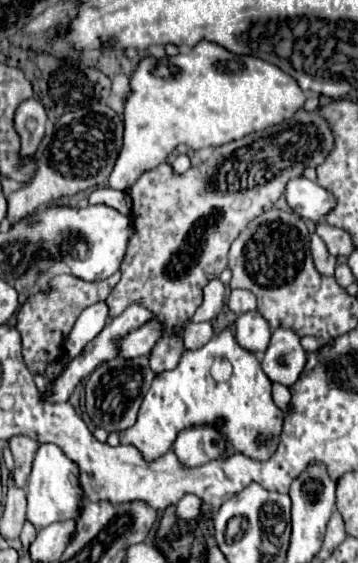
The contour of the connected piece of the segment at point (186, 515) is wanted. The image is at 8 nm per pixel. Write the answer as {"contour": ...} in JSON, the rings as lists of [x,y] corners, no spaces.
{"contour":[[[185,494],[179,502],[177,502],[177,516],[179,516],[179,522],[177,522],[177,532],[187,532],[191,530],[191,526],[187,524],[189,520],[197,518],[199,514],[199,506],[201,506],[201,500],[193,494]]]}

